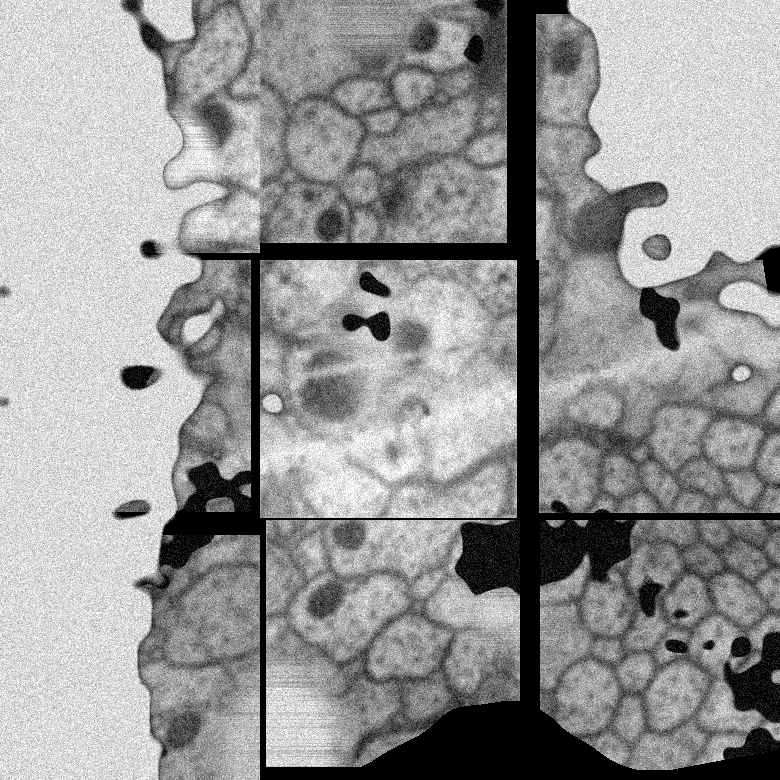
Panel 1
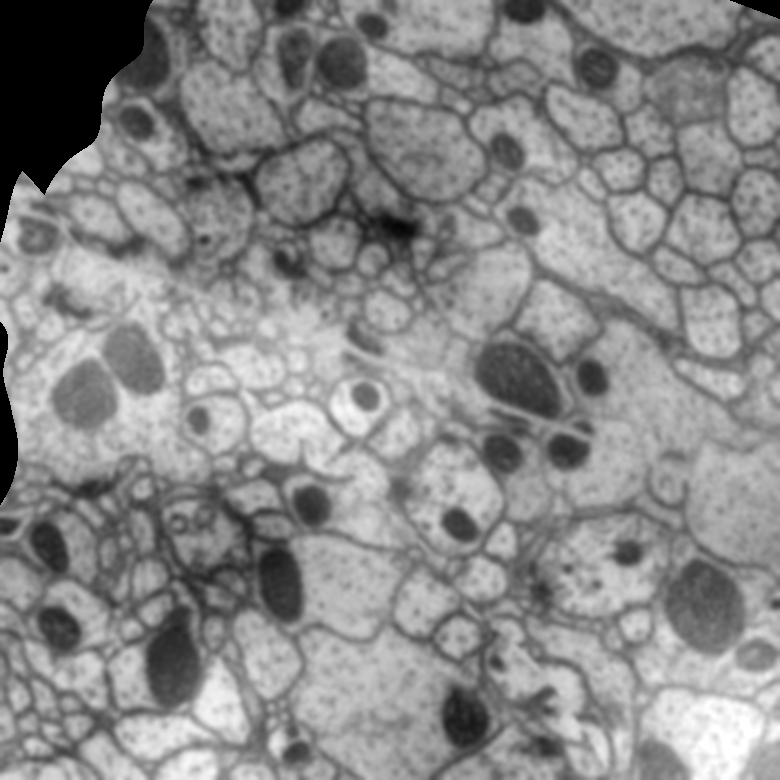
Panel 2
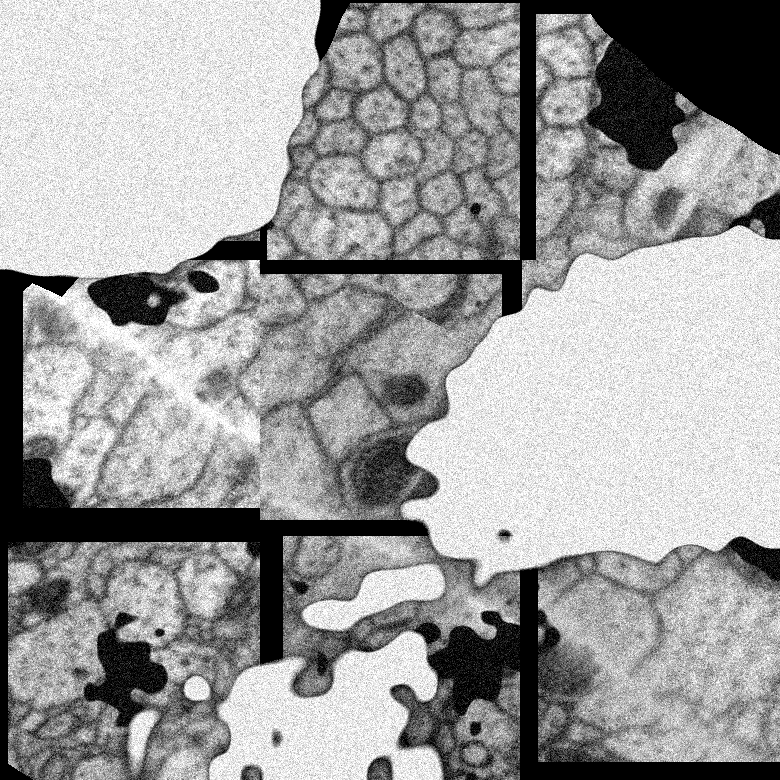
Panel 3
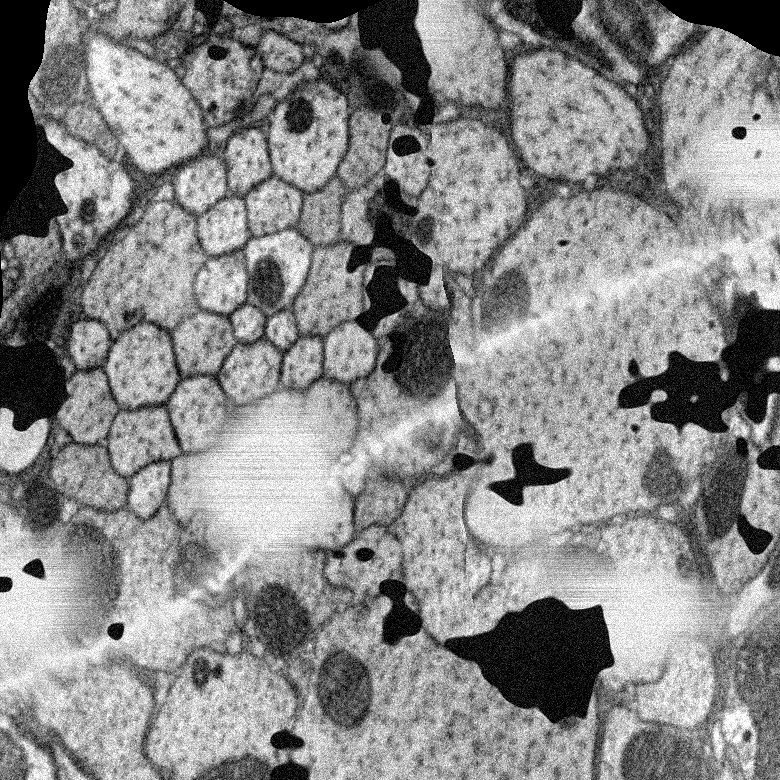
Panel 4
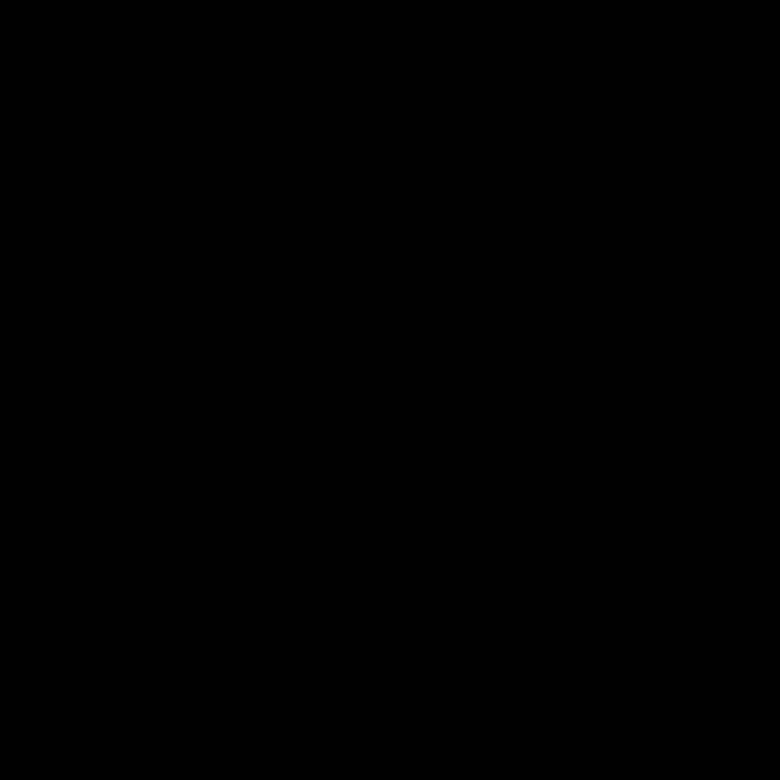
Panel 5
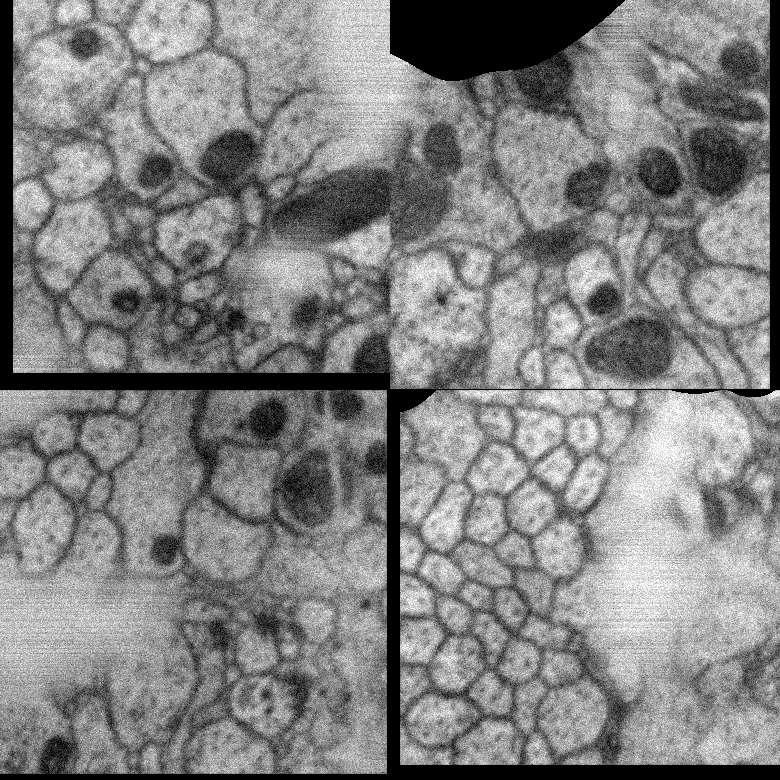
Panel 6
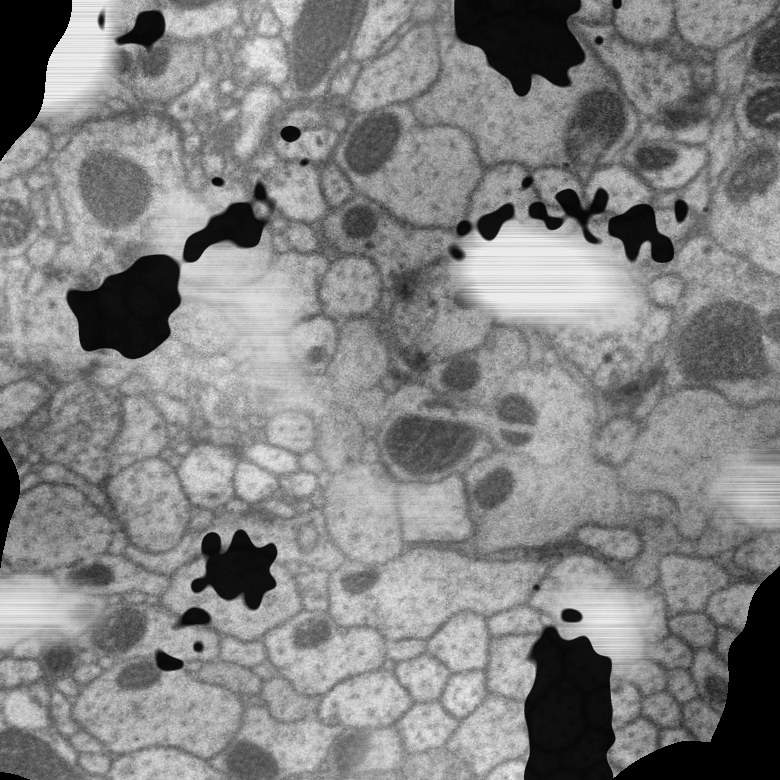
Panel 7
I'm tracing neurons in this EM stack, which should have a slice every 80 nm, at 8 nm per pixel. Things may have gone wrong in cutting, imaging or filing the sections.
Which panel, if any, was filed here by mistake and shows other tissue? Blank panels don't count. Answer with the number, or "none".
4

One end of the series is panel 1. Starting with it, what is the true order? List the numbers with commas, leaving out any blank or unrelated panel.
1, 6, 3, 7, 2

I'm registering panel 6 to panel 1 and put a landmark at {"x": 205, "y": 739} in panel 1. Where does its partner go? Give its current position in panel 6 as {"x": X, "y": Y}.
{"x": 38, "y": 742}

